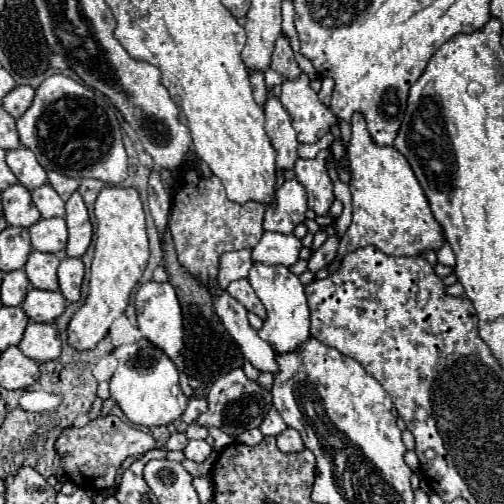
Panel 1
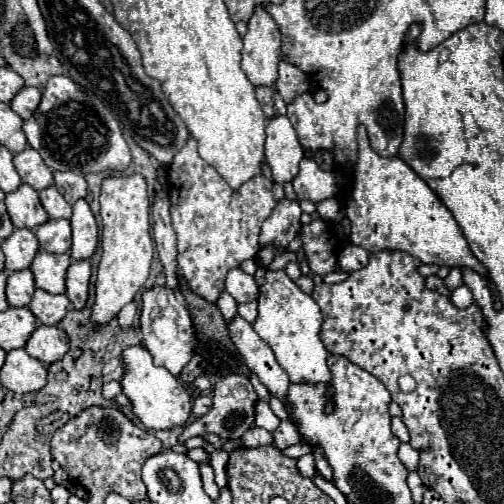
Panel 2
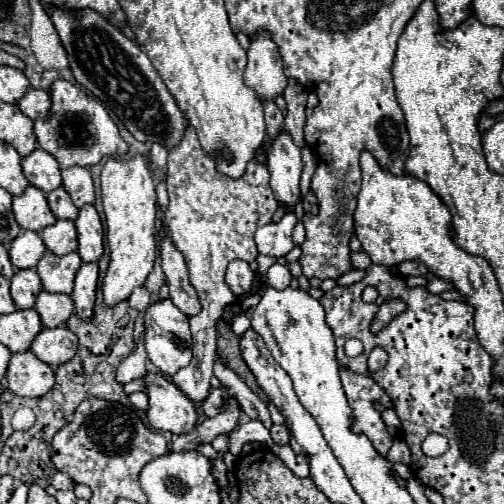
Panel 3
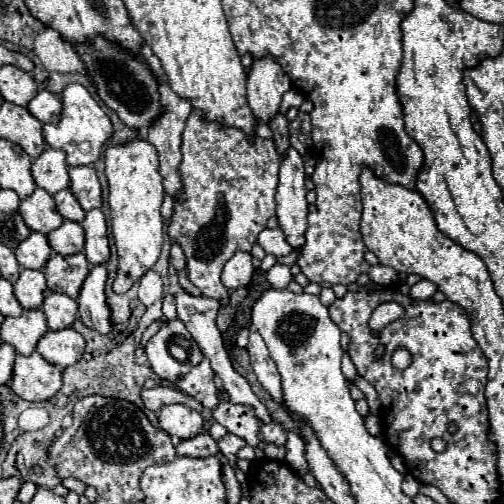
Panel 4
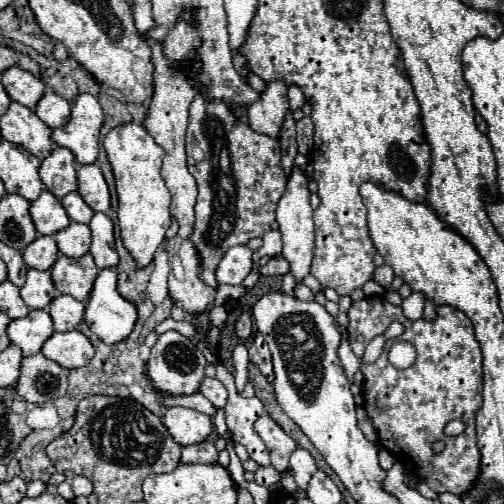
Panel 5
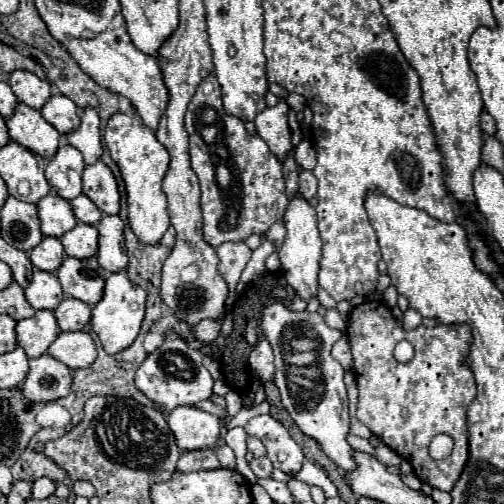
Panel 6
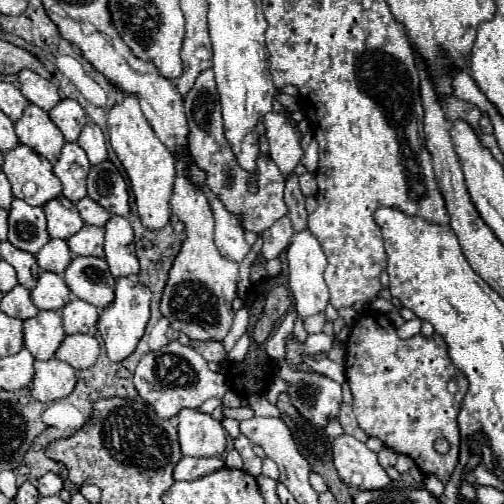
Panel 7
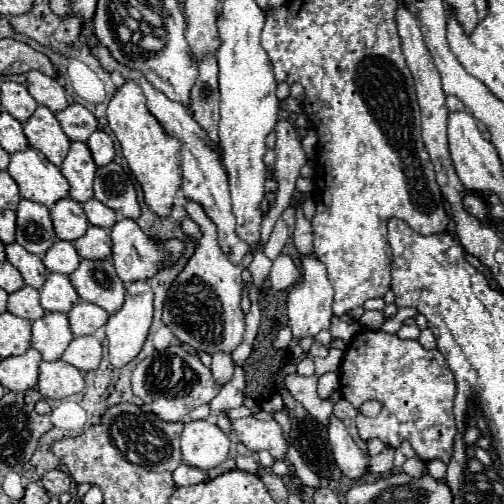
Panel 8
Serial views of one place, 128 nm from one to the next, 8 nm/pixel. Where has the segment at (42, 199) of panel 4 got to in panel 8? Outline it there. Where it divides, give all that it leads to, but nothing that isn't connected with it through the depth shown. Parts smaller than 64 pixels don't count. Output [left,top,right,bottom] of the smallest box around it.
[50,198,88,240]

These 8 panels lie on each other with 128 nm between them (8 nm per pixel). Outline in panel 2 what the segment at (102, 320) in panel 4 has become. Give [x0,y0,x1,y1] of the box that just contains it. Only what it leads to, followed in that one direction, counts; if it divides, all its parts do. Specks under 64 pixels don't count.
[66,260,90,310]

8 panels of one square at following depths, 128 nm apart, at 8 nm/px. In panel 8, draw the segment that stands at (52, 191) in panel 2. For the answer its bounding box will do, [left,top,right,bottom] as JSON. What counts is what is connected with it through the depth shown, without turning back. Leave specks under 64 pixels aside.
[82,198,116,228]

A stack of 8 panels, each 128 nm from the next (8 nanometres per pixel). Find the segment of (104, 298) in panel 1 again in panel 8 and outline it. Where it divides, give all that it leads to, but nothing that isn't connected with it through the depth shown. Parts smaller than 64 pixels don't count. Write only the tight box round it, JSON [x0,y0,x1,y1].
[106,82,180,218]

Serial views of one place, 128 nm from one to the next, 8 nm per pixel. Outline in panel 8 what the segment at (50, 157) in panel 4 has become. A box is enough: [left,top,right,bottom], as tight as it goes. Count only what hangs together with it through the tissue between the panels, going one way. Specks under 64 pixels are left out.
[60,142,96,204]

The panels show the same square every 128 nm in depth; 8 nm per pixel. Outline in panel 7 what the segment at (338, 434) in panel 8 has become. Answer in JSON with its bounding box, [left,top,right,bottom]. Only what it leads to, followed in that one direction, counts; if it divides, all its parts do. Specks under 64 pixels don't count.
[332,434,392,490]

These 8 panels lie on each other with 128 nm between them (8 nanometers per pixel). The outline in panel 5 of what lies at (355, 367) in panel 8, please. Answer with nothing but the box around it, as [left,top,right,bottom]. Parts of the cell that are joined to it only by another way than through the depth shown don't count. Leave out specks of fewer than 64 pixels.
[348,298,484,498]

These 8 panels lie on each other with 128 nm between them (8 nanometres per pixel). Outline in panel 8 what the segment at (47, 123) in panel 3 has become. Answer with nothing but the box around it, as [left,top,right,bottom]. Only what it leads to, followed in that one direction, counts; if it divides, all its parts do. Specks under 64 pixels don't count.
[86,130,114,166]

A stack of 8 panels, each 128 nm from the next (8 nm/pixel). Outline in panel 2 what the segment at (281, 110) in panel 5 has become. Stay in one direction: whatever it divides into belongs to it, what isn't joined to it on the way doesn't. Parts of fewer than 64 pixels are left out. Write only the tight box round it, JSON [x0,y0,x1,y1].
[242,4,282,86]

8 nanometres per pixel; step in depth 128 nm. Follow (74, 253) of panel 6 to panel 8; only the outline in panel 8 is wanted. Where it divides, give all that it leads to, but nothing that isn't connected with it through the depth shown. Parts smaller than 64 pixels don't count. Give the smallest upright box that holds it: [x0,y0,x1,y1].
[72,226,110,260]

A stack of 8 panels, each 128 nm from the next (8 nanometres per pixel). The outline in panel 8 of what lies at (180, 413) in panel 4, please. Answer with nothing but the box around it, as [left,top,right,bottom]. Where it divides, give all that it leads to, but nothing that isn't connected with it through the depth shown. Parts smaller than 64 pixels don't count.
[180,420,230,470]

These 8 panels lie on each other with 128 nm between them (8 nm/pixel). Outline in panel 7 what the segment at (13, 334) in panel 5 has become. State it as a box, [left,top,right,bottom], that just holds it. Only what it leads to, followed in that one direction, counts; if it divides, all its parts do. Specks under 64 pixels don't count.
[24,310,64,360]

